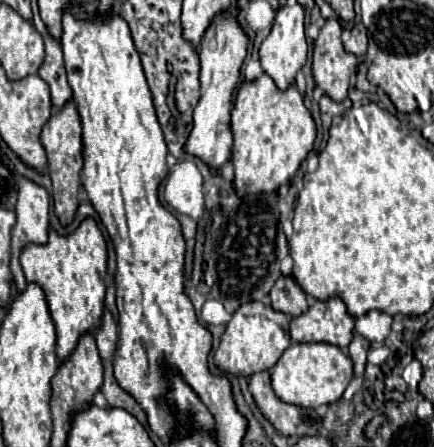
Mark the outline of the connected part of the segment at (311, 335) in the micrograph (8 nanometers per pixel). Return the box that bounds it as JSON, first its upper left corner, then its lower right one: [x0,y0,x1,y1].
[290,296,354,348]

